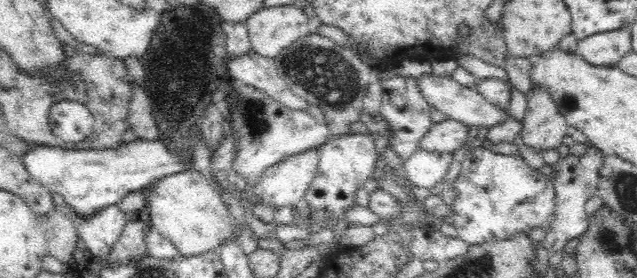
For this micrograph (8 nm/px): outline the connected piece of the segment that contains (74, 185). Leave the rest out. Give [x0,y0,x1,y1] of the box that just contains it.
[21,139,194,218]

